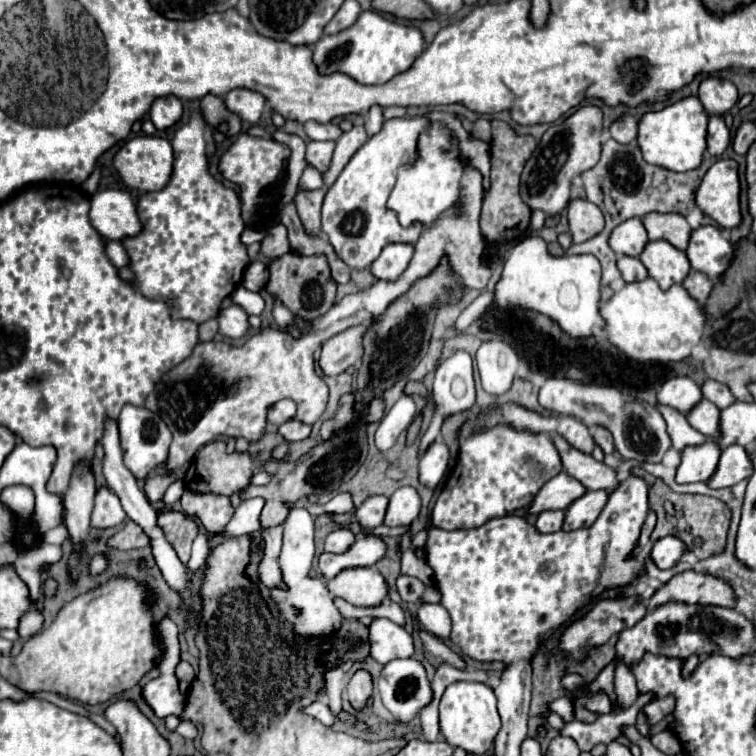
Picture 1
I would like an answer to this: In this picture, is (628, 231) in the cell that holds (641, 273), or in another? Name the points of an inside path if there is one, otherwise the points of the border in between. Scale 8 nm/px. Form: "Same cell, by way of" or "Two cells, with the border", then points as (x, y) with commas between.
Two cells, with the border (617, 256), (627, 255), (639, 257)

